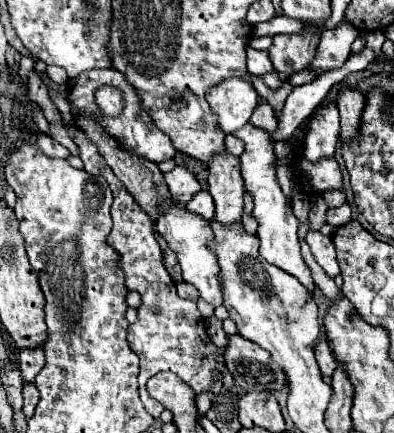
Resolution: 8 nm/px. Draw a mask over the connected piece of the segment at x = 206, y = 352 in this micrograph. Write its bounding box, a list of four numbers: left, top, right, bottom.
[74,131,224,417]

